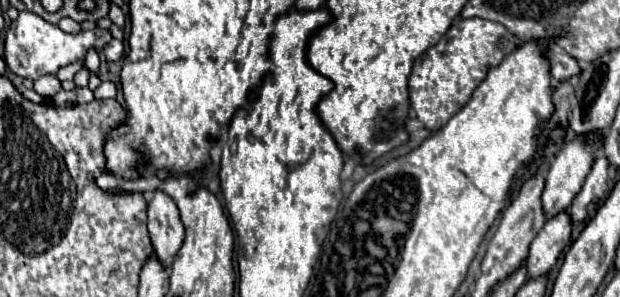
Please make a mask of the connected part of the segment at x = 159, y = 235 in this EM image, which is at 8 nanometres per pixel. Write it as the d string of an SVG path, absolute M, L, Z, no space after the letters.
M159 190L149 202L149 236L159 262L171 268L171 262L183 244L183 224L179 222L179 208L173 198Z

